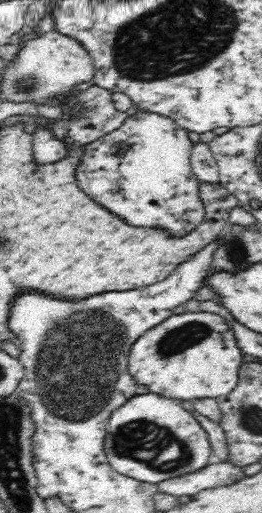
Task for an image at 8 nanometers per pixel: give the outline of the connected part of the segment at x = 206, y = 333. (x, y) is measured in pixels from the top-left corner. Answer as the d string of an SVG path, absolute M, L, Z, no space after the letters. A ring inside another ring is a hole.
M204 311L187 312L173 314L138 337L130 349L127 371L134 382L146 385L150 393L191 402L196 399L216 399L228 395L237 386L243 366L242 355L231 325L222 316Z

